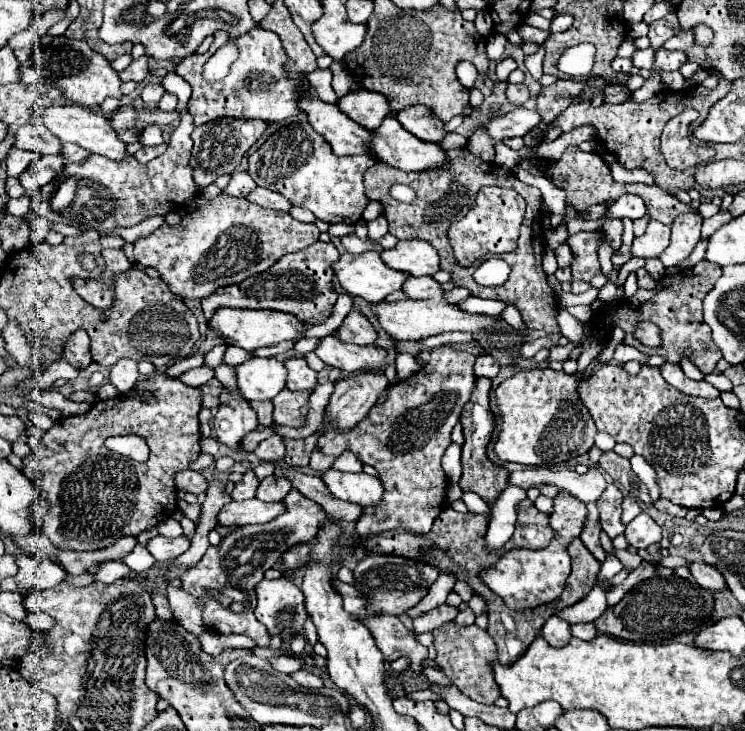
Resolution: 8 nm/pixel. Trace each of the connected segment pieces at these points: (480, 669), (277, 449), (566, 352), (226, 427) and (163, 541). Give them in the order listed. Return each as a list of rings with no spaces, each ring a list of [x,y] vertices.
[[[455,622],[437,628],[433,636],[437,650],[435,662],[443,666],[443,674],[447,674],[451,684],[455,684],[471,700],[477,700],[481,704],[493,704],[499,698],[499,686],[493,678],[493,662],[497,660],[497,648],[493,638],[475,624],[465,628],[465,626],[457,626]]]
[[[269,436],[259,442],[259,446],[255,448],[255,454],[257,458],[267,462],[279,462],[285,456],[285,442],[281,436]]]
[[[568,343],[567,345],[561,347],[559,345],[550,349],[550,355],[547,359],[548,362],[550,361],[565,361],[569,358],[570,353],[575,348],[575,344]]]
[[[225,386],[219,394],[219,410],[213,416],[213,430],[221,444],[227,444],[233,450],[241,450],[241,436],[257,428],[257,414],[251,404],[235,392],[229,392]]]
[[[155,536],[147,542],[145,546],[151,556],[159,562],[169,562],[175,560],[177,556],[181,556],[181,552],[185,552],[189,548],[189,540],[185,536],[179,538],[165,538],[165,536]]]

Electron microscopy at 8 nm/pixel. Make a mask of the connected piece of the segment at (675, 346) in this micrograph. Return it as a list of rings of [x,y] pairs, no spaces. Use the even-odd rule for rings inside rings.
[[[701,260],[691,270],[679,270],[675,274],[659,278],[653,290],[639,288],[631,298],[625,298],[615,304],[607,304],[603,310],[597,310],[593,314],[589,324],[593,324],[593,328],[599,330],[601,334],[611,334],[615,328],[621,328],[625,332],[623,342],[629,346],[635,346],[639,352],[659,354],[665,358],[665,362],[671,362],[671,364],[679,364],[681,358],[687,356],[703,374],[711,374],[717,362],[721,360],[721,350],[717,350],[717,346],[713,344],[711,330],[703,322],[703,298],[713,288],[719,276],[721,276],[721,268]],[[641,320],[649,320],[661,328],[663,344],[659,348],[647,348],[633,338],[633,328]]]

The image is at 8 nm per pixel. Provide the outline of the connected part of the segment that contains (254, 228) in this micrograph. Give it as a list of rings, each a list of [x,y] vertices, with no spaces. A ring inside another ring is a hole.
[[[219,194],[207,206],[203,206],[195,212],[183,214],[179,224],[175,224],[175,226],[163,224],[147,238],[139,238],[135,242],[135,262],[141,266],[155,268],[159,272],[161,280],[179,298],[203,300],[203,298],[215,294],[223,286],[239,284],[249,276],[257,276],[263,270],[269,270],[283,254],[297,252],[317,240],[319,240],[319,230],[315,224],[297,222],[283,210],[267,210],[263,206],[253,206],[251,202],[245,202],[243,198]]]

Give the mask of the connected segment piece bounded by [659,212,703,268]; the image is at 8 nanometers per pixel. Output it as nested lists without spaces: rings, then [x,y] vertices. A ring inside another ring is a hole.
[[[687,212],[687,214],[679,214],[671,226],[671,244],[665,248],[665,252],[659,256],[659,260],[671,268],[681,264],[691,250],[695,248],[695,244],[699,242],[699,234],[701,234],[701,224],[703,224],[703,216],[699,212]]]

